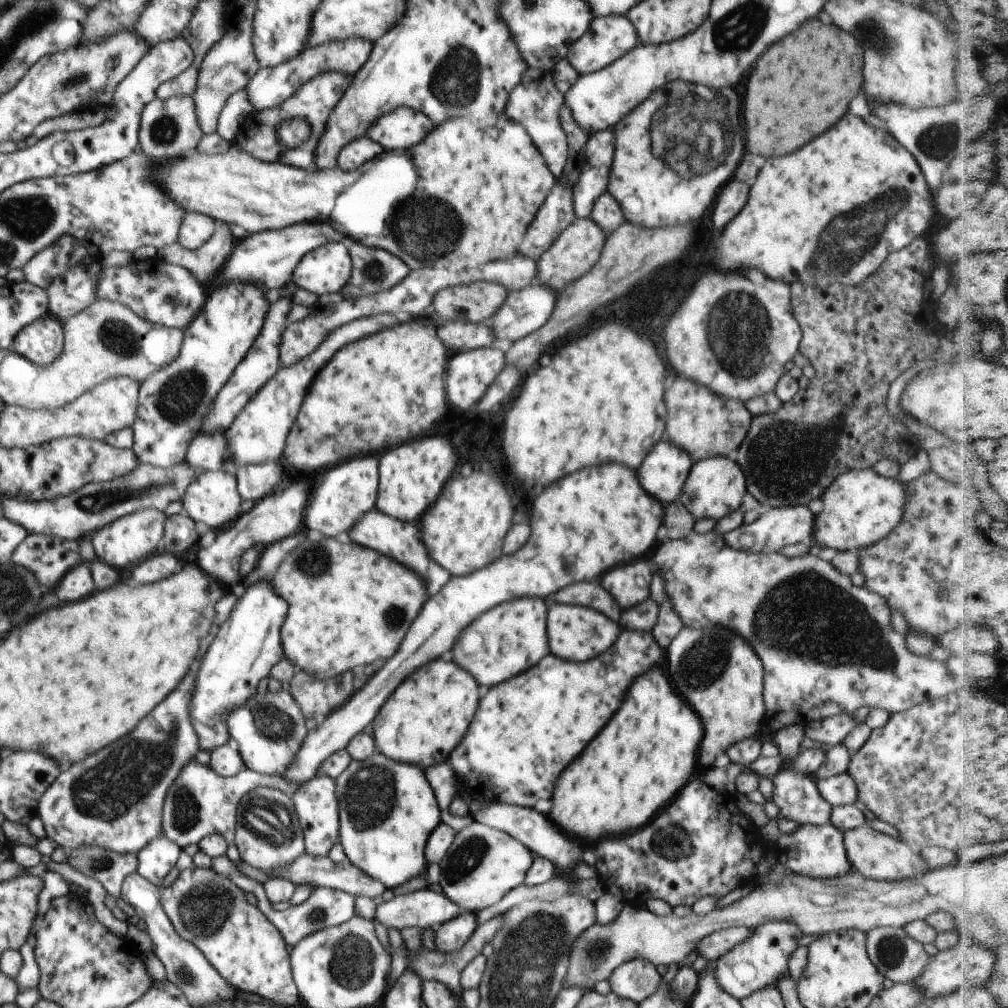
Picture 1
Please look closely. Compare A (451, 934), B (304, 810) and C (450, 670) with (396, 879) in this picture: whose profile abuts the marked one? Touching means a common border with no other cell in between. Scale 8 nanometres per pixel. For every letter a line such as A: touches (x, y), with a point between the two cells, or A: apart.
A: apart
B: touches (338, 810)
C: touches (398, 762)

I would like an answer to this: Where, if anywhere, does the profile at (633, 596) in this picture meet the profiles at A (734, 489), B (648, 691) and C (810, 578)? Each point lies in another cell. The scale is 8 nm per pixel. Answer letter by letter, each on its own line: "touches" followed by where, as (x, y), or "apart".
A: apart
B: apart
C: touches (651, 565)

